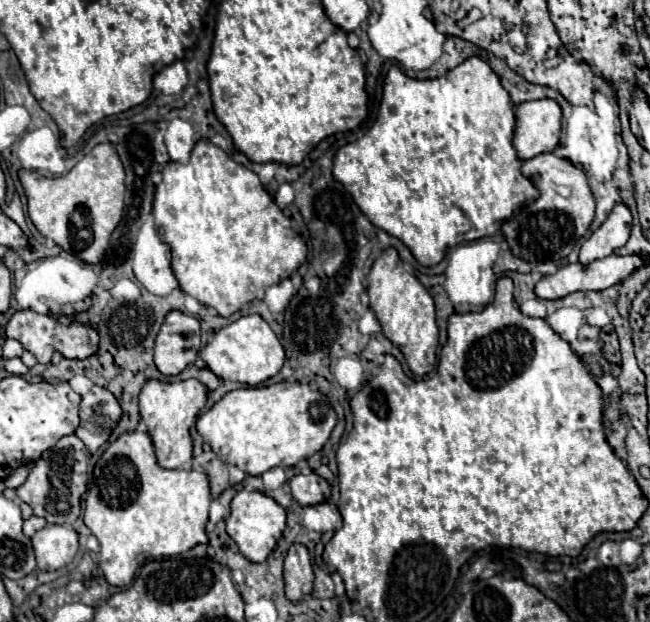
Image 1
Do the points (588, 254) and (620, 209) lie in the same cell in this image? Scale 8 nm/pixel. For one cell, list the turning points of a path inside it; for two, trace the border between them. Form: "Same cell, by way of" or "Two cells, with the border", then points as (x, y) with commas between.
Same cell, by way of (604, 231)

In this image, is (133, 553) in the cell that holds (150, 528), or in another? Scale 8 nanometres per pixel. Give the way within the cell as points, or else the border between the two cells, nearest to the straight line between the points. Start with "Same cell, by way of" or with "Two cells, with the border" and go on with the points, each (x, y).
Same cell, by way of (141, 538)

